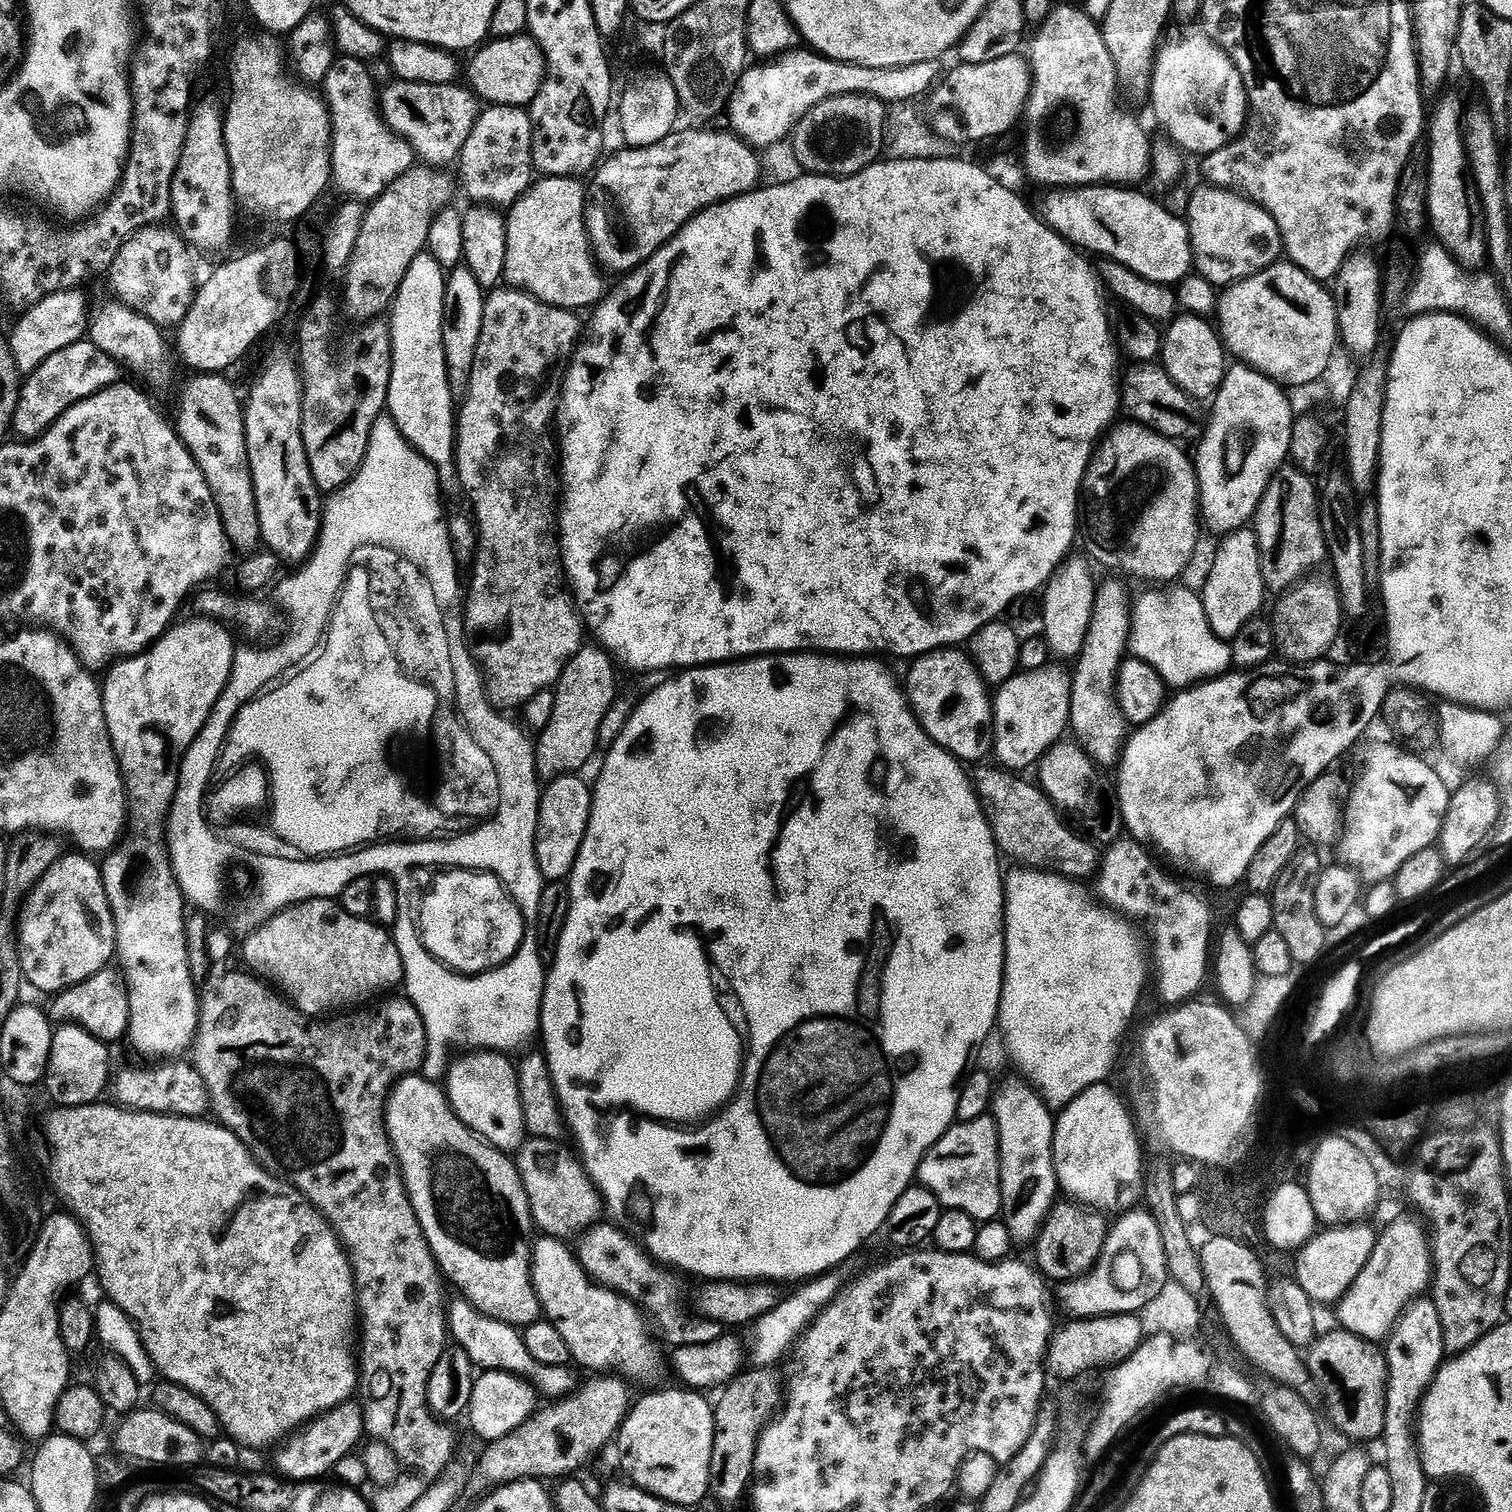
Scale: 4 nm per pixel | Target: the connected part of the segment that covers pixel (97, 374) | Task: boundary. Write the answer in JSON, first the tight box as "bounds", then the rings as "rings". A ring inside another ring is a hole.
{"bounds":[12,338,121,441],"rings":[[[80,338],[76,343],[52,354],[50,358],[33,369],[27,378],[23,381],[20,389],[19,402],[16,404],[16,412],[13,416],[12,430],[19,435],[21,441],[36,440],[43,436],[52,426],[53,422],[68,409],[72,408],[78,401],[82,401],[87,397],[93,396],[102,389],[117,384],[121,381],[120,376],[121,365],[111,357],[108,353],[100,350],[98,346],[88,338]]]}

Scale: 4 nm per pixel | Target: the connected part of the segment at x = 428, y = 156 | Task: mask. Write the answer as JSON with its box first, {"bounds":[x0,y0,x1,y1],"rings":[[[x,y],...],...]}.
{"bounds":[380,79,478,166],"rings":[[[395,79],[394,83],[388,85],[380,94],[380,111],[387,126],[397,136],[405,138],[415,155],[425,160],[428,166],[444,166],[440,164],[455,165],[460,158],[460,152],[466,144],[467,138],[473,132],[475,118],[478,114],[477,97],[469,87],[451,84],[418,83],[417,81],[406,81]]]}

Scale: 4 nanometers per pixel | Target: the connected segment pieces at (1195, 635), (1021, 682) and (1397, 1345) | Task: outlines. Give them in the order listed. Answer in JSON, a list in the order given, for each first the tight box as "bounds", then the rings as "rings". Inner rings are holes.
[{"bounds":[1128,590,1233,690],"rings":[[[1162,590],[1152,591],[1156,592],[1146,592],[1135,602],[1133,599],[1131,603],[1128,614],[1130,618],[1129,653],[1154,667],[1165,684],[1176,690],[1184,690],[1208,679],[1225,675],[1233,665],[1231,645],[1213,632],[1201,595],[1197,591],[1190,590],[1176,590],[1170,594],[1164,594],[1162,592],[1165,591]]]},{"bounds":[990,668,1072,773],"rings":[[[1036,668],[1033,672],[1021,671],[1014,675],[1004,684],[999,685],[995,693],[992,708],[992,727],[990,729],[990,744],[994,749],[999,763],[1006,769],[1009,764],[1016,764],[1014,773],[1023,773],[1027,768],[1035,769],[1043,759],[1044,755],[1059,744],[1062,737],[1069,731],[1069,720],[1071,718],[1071,694],[1072,676],[1060,668]]]},{"bounds":[1380,1298,1447,1473],"rings":[[[1418,1298],[1414,1300],[1402,1314],[1396,1326],[1394,1326],[1386,1342],[1385,1356],[1389,1369],[1389,1390],[1387,1392],[1387,1414],[1384,1434],[1380,1440],[1380,1446],[1384,1448],[1384,1454],[1388,1460],[1388,1468],[1393,1472],[1404,1473],[1407,1471],[1403,1460],[1407,1458],[1419,1459],[1419,1447],[1414,1433],[1414,1423],[1420,1405],[1423,1403],[1425,1393],[1433,1378],[1436,1377],[1443,1364],[1447,1348],[1444,1340],[1444,1327],[1441,1324],[1441,1314],[1437,1310],[1433,1299]]]}]

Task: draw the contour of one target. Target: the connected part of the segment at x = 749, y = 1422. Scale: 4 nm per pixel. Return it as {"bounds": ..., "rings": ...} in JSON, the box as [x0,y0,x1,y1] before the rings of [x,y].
{"bounds":[711,1368,782,1506],"rings":[[[752,1368],[738,1374],[724,1389],[720,1402],[715,1405],[716,1438],[714,1458],[712,1459],[711,1472],[713,1477],[713,1497],[732,1506],[745,1499],[747,1490],[751,1485],[754,1458],[756,1449],[752,1447],[757,1443],[762,1429],[767,1425],[771,1416],[777,1411],[779,1394],[782,1388],[773,1371],[764,1368]]]}

